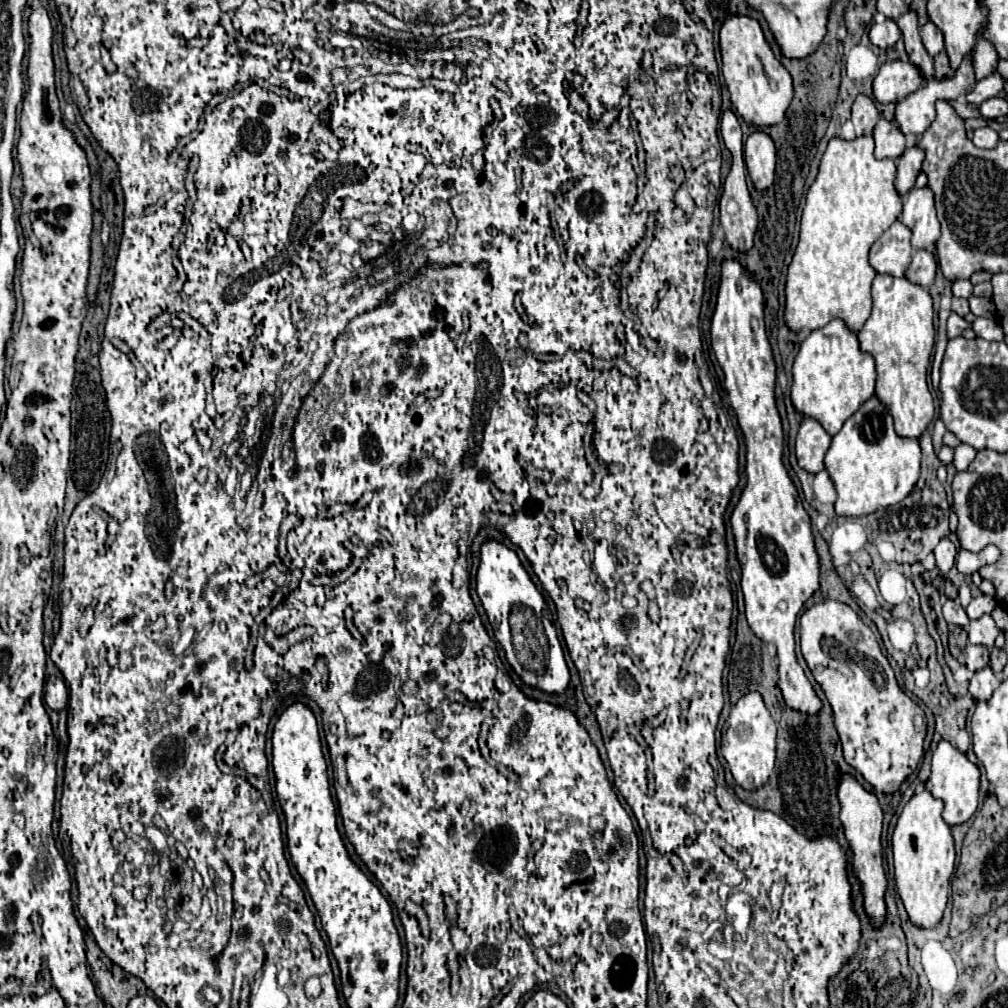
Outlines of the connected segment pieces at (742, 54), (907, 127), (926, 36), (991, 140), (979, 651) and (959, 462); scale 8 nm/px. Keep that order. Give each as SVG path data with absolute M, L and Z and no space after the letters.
M730 15L720 29L722 75L728 85L730 101L736 113L752 125L766 127L780 123L792 101L792 77L770 49L760 23L748 15Z
M966 57L960 65L960 69L950 77L950 79L932 79L924 83L916 93L904 97L904 101L896 103L894 111L894 121L898 129L904 135L922 135L934 121L936 109L934 103L936 99L946 99L952 101L958 95L966 93L970 87L974 87L976 79L972 73L972 63L970 57Z
M930 21L920 29L920 37L922 37L922 43L926 47L926 51L936 57L942 49L944 49L944 39L942 39L942 33L936 25L932 25Z
M980 127L974 131L974 145L976 147L982 147L982 149L994 149L1000 141L998 133L992 129L992 127Z
M966 645L966 649L962 651L962 657L964 657L964 665L974 673L988 665L988 649L980 645Z
M960 445L956 451L954 451L954 467L956 471L964 471L968 469L970 461L976 457L976 449L972 449L970 445Z

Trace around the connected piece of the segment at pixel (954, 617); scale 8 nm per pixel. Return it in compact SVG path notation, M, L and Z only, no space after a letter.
M944 599L944 605L942 605L942 613L944 613L944 619L948 625L960 625L960 627L968 627L970 619L966 615L966 611L960 607L958 601L952 601L952 599Z

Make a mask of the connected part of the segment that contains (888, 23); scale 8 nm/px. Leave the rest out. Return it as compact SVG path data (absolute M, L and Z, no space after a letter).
M886 19L884 23L874 23L870 27L870 41L872 45L876 45L878 49L890 49L898 39L900 39L900 29L892 19Z

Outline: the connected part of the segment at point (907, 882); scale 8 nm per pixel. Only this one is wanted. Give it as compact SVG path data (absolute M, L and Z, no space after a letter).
M926 789L916 793L902 809L892 835L892 853L896 891L908 911L910 923L922 929L936 927L948 905L956 853L950 827L942 819L942 801L934 799Z

